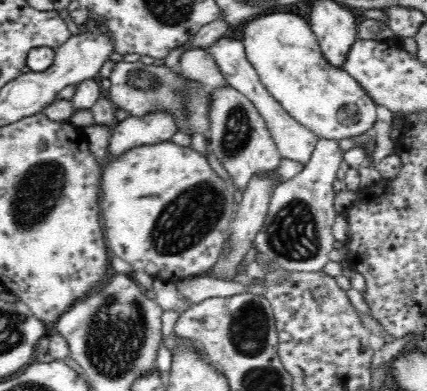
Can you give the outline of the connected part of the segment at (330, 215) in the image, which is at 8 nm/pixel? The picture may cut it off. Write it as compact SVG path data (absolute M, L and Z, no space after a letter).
M319 138L310 160L300 173L282 181L272 194L268 216L254 242L260 253L270 258L279 271L316 272L330 262L328 255L337 242L332 234L332 225L338 215L333 184L338 169L344 168L343 154L339 140Z

